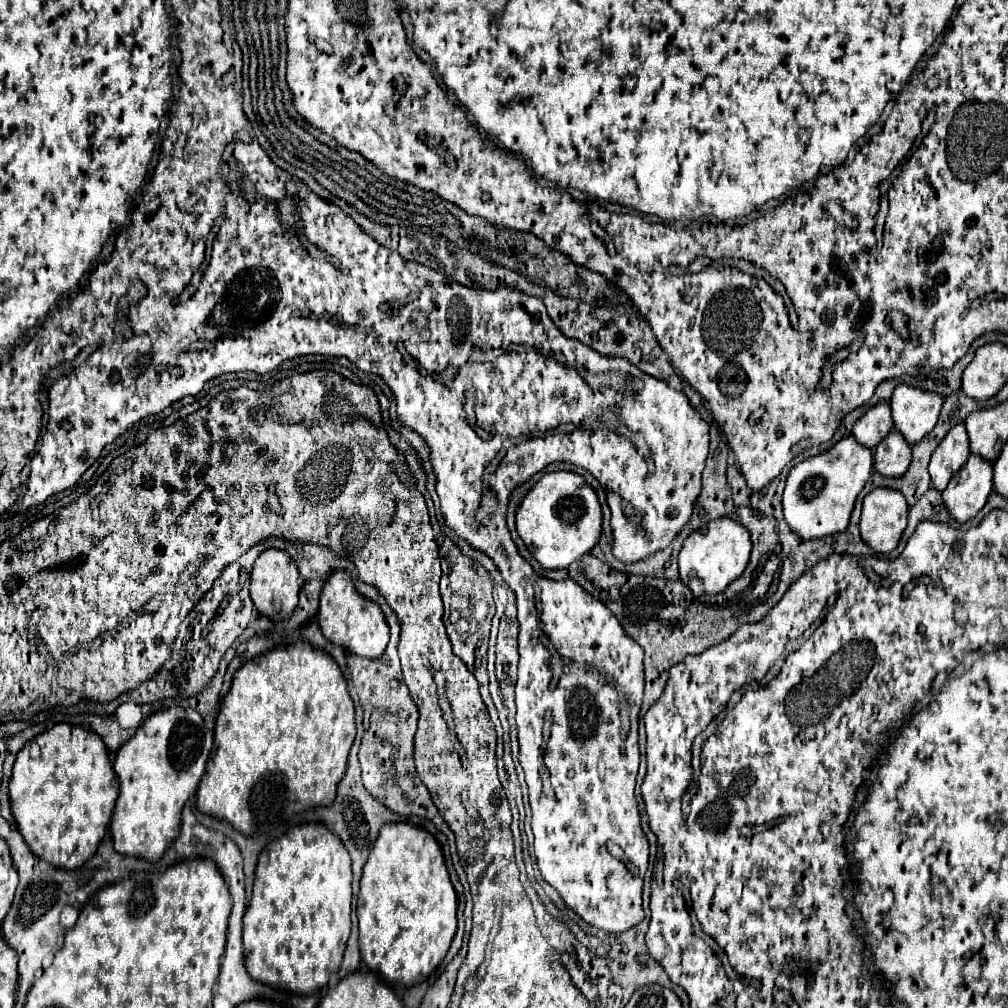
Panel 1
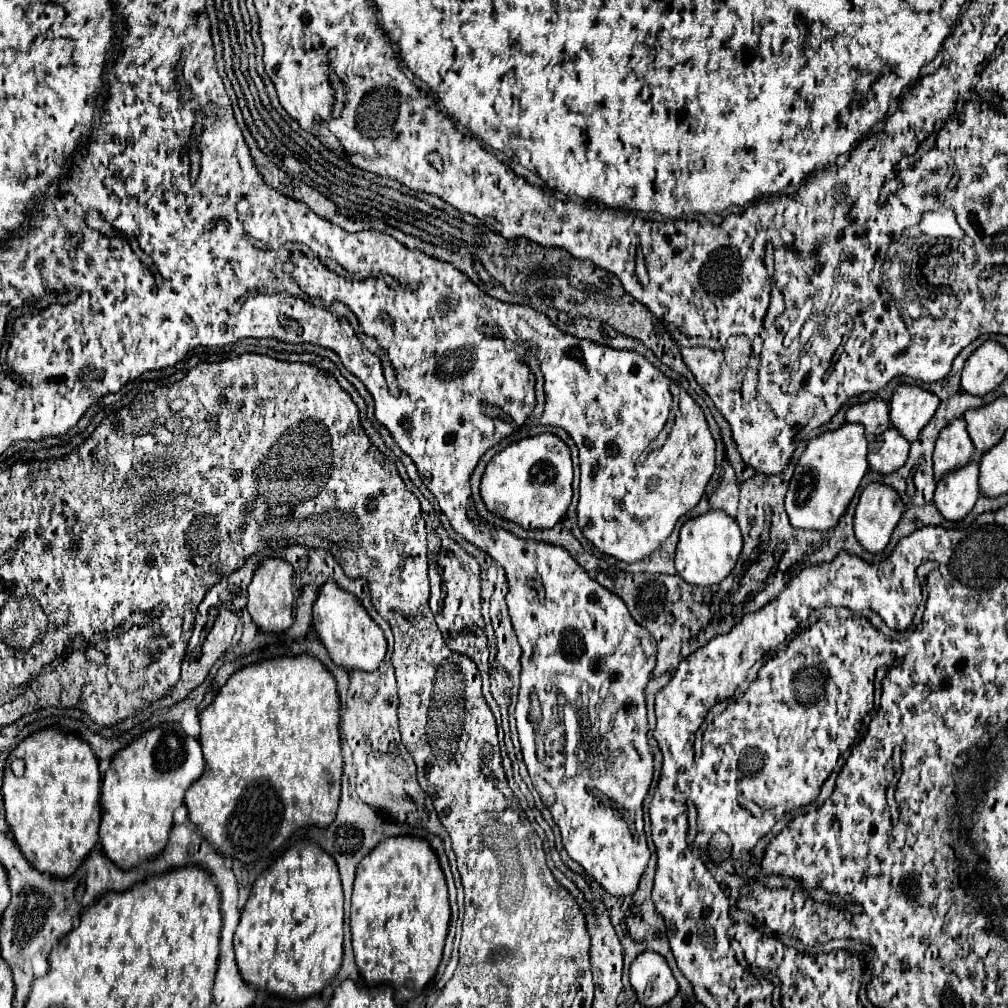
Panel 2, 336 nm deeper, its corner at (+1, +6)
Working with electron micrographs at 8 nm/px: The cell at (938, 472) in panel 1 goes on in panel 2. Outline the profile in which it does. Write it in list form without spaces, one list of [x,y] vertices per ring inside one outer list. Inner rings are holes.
[[[963,418],[953,420],[945,426],[937,438],[933,452],[933,476],[941,480],[945,474],[963,468],[975,456],[973,442],[967,434],[967,424]]]

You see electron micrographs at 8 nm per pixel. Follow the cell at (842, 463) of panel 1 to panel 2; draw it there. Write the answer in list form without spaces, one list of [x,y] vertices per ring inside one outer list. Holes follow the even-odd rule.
[[[845,422],[841,428],[813,438],[795,468],[785,496],[785,510],[789,514],[791,526],[803,530],[835,528],[855,490],[859,488],[867,468],[867,440],[861,424]]]

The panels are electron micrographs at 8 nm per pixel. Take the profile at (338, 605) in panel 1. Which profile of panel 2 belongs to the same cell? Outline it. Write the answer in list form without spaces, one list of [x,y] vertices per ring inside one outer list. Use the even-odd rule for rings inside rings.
[[[329,580],[319,590],[319,598],[313,606],[313,628],[319,640],[325,644],[335,666],[345,668],[347,672],[353,672],[353,670],[373,672],[379,668],[381,660],[385,658],[387,640],[383,636],[383,630],[371,620],[371,616],[367,614],[367,610],[357,598],[341,590],[333,580]]]

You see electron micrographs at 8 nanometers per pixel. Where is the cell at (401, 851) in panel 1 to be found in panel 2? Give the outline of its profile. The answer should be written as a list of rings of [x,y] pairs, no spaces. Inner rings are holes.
[[[421,838],[383,840],[361,860],[351,898],[351,934],[365,984],[391,984],[397,1006],[415,998],[435,976],[449,928],[449,896],[443,870]]]

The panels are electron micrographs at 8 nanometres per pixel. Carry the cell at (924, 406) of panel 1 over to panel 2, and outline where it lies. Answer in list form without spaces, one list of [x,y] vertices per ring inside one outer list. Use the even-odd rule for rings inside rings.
[[[899,386],[891,398],[891,422],[909,442],[915,442],[923,426],[933,418],[939,406],[939,398],[917,386]]]

